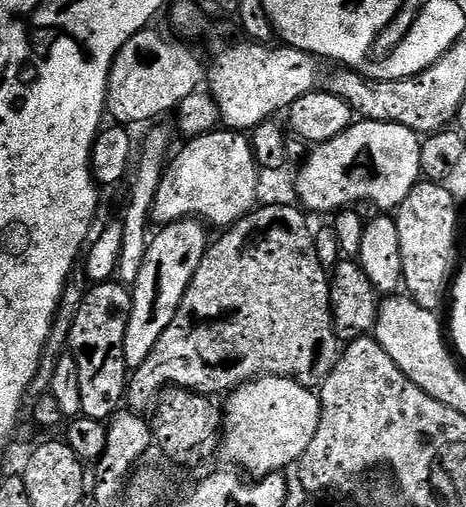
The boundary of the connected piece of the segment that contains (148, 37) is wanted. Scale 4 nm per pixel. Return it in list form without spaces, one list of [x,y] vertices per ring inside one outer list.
[[[153,27],[141,29],[115,55],[109,72],[105,103],[107,113],[116,124],[126,127],[153,123],[164,113],[172,114],[187,95],[198,92],[207,77],[207,65],[189,45],[181,41],[168,41]]]

